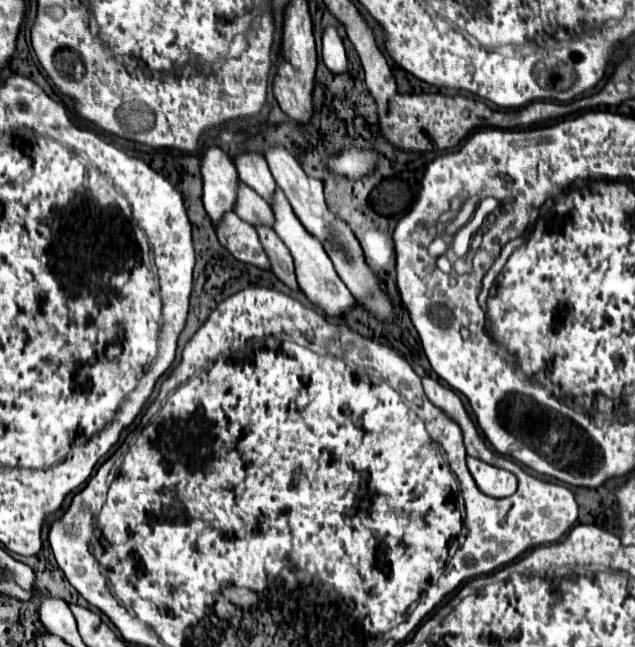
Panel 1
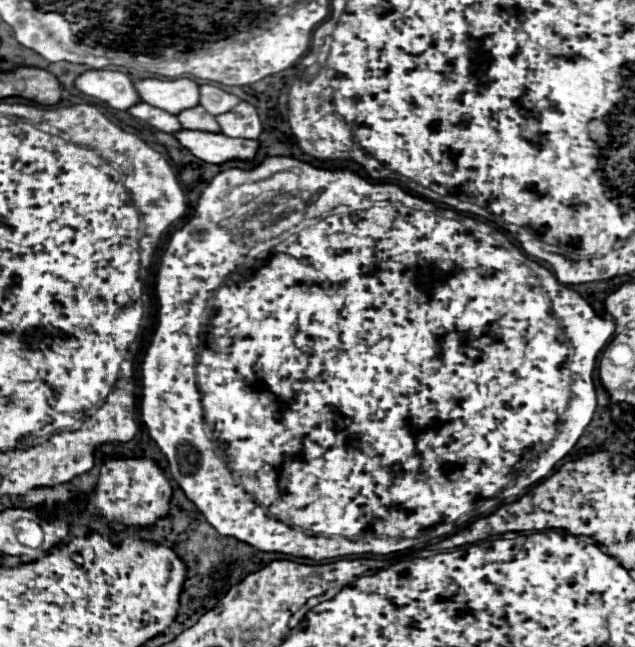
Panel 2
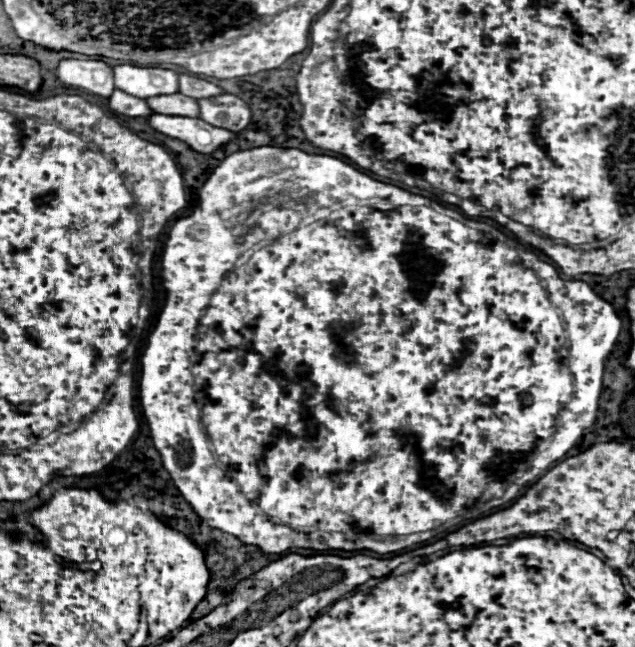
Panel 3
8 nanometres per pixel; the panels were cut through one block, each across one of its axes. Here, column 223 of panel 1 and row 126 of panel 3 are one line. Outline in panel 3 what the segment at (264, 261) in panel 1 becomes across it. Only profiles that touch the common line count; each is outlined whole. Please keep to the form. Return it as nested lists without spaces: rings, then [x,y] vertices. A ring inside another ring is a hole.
[[[218,94],[212,98],[196,100],[200,106],[200,118],[212,126],[240,132],[250,124],[250,108],[234,94]]]

